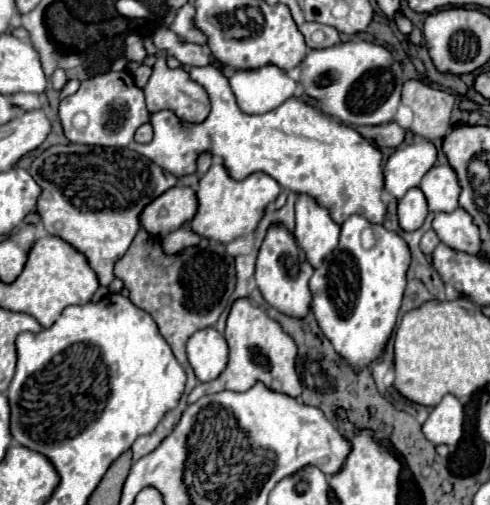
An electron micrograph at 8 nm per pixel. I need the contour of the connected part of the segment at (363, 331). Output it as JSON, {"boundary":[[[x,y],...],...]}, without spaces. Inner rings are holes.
{"boundary":[[[362,215],[348,217],[342,225],[336,251],[326,257],[322,267],[318,267],[310,279],[314,317],[324,337],[330,339],[334,351],[354,371],[370,367],[382,357],[398,319],[406,289],[406,271],[410,265],[410,251],[404,239],[378,225],[374,227],[378,229],[376,243],[372,251],[366,251],[360,243],[360,233],[366,227],[374,225]]]}

